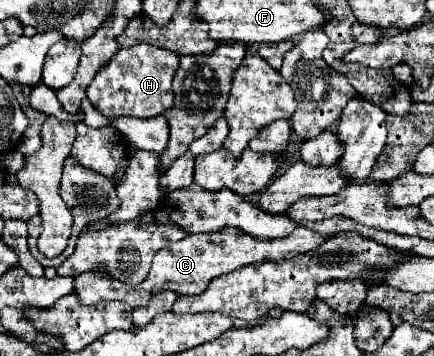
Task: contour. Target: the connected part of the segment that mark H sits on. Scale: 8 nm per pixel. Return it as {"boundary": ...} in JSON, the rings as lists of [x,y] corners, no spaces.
{"boundary":[[[140,43],[128,49],[118,49],[112,61],[96,73],[94,81],[86,89],[90,103],[108,119],[116,117],[156,117],[164,109],[172,107],[172,77],[178,69],[178,55],[166,49],[156,49],[154,45]]]}

